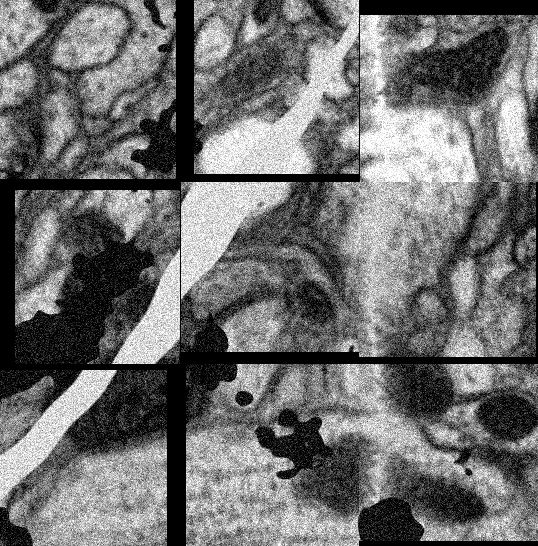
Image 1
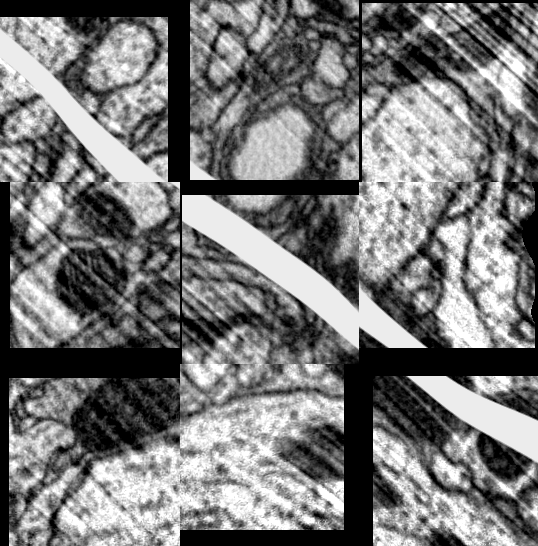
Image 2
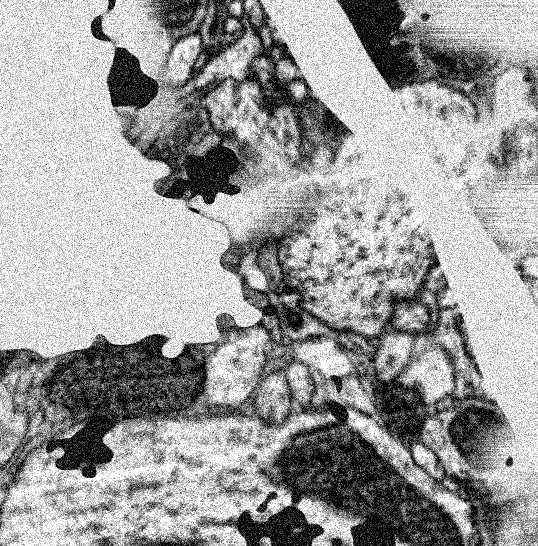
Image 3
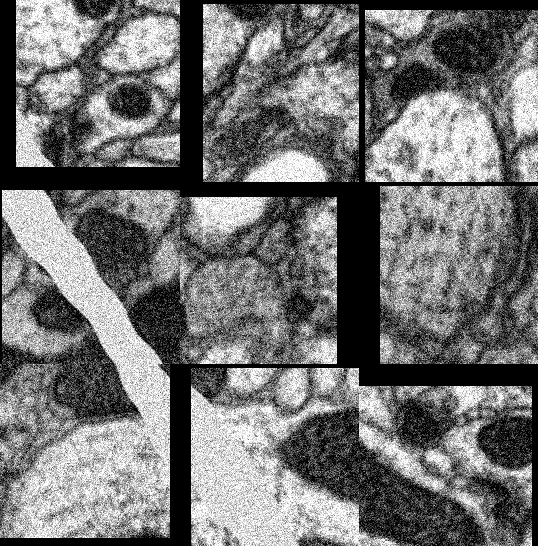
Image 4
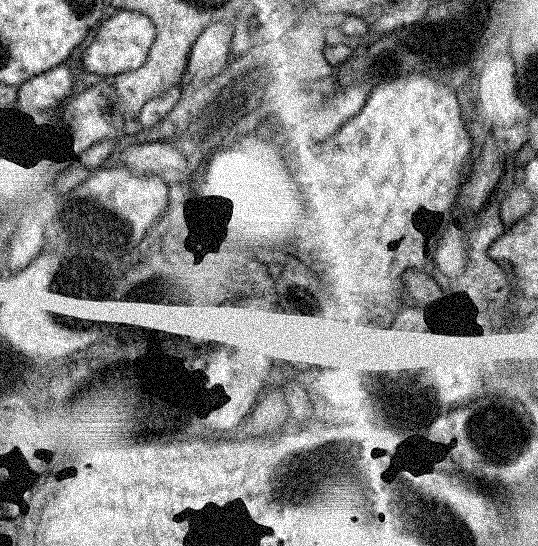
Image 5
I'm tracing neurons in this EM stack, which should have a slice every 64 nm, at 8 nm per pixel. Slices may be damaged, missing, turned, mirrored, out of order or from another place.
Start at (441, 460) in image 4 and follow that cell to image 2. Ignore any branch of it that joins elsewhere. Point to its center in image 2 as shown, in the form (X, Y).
(447, 475)

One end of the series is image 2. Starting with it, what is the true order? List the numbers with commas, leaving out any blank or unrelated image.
2, 1, 5, 3, 4

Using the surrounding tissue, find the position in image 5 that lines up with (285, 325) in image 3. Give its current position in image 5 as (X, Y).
(291, 309)

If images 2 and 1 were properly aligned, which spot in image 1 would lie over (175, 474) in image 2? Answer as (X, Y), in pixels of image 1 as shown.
(214, 463)

